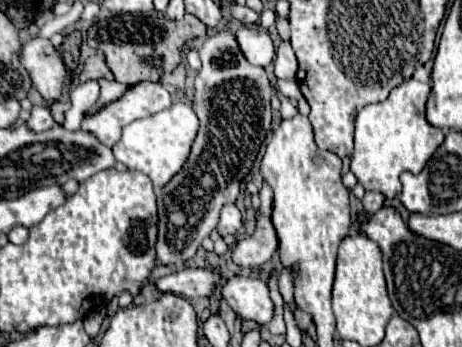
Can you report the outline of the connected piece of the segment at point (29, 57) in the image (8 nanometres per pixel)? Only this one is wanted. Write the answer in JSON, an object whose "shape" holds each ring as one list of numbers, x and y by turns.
{"shape":[[27,41,21,45,21,65,29,71,33,87,41,93,45,101,57,101,63,91,63,81,67,77,61,55,47,41]]}

